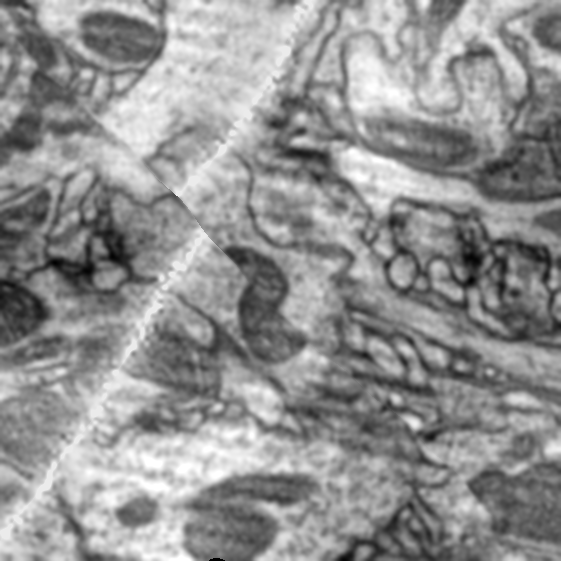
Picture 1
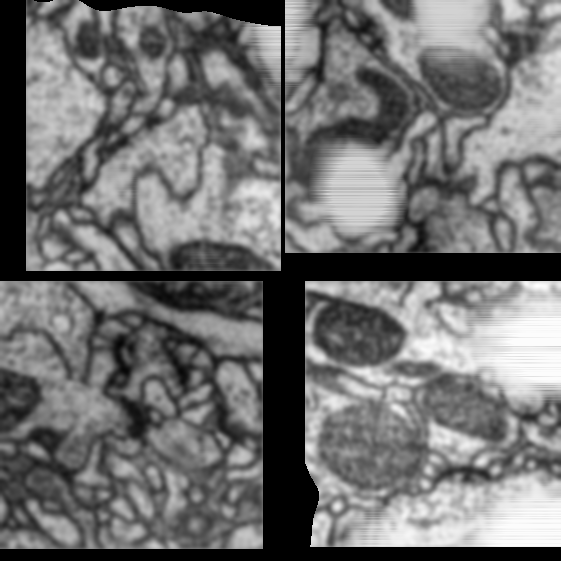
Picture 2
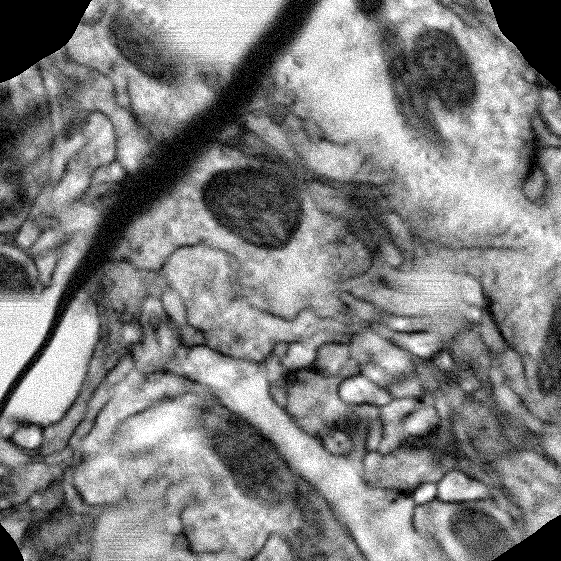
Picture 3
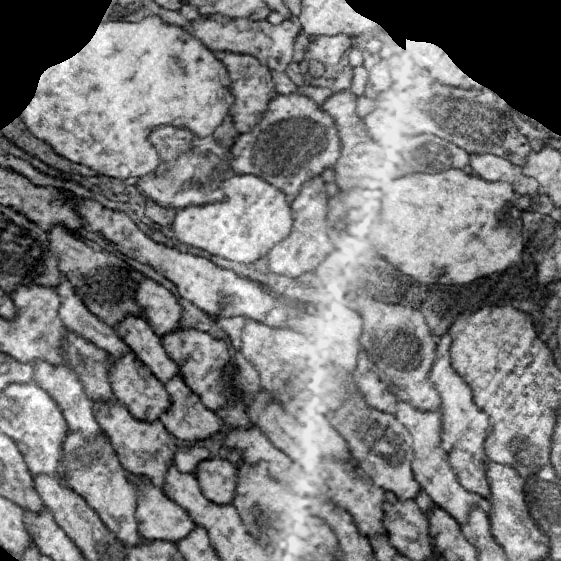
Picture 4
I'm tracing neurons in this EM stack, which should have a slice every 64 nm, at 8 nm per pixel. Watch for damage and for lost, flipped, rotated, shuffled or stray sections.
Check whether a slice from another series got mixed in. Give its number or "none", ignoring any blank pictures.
4

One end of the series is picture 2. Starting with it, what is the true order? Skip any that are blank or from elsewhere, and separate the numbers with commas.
2, 3, 1

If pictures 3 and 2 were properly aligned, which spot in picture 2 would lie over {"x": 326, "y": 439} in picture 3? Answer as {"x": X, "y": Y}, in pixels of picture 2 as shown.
{"x": 185, "y": 345}

